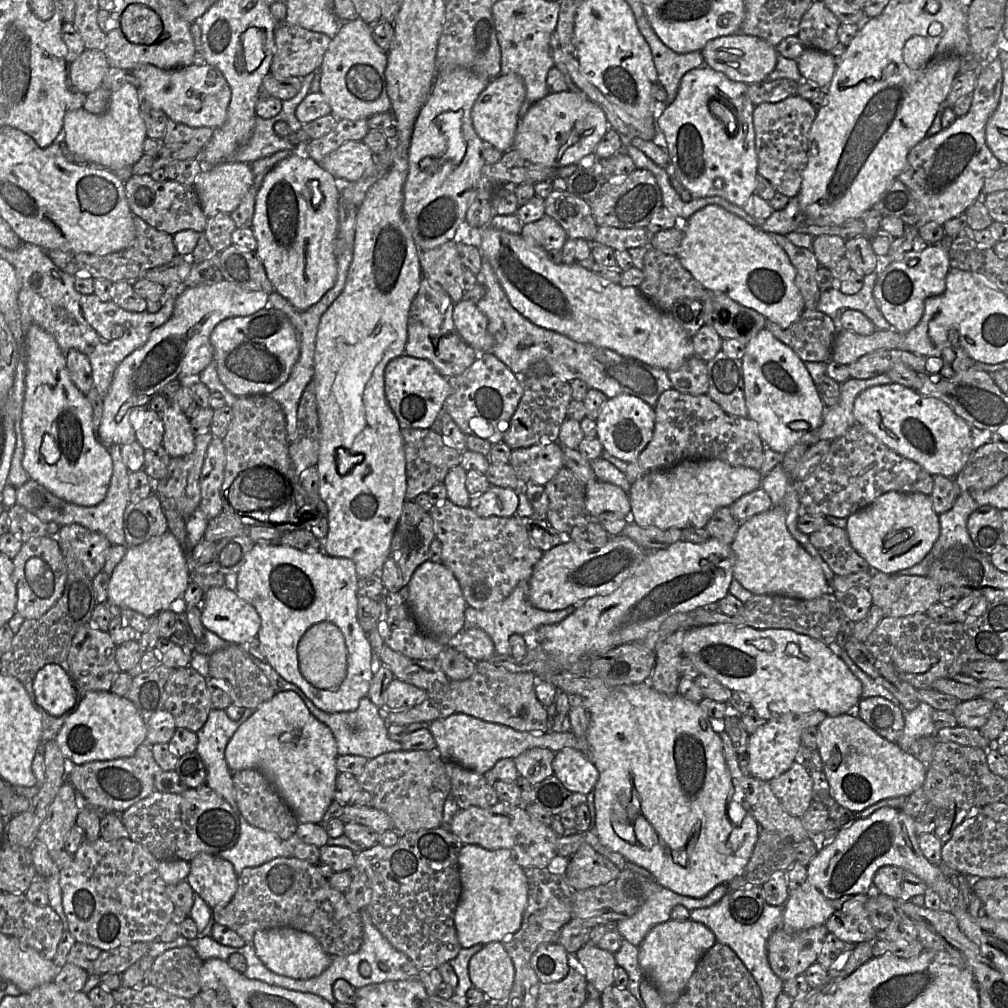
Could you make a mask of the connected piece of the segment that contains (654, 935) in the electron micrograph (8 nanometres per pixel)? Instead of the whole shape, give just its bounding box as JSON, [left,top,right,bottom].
[638,920,716,1004]

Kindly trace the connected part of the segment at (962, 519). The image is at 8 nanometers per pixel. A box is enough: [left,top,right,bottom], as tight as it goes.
[894,492,978,576]

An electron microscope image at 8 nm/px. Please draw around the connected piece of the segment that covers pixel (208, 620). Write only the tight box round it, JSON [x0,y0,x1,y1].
[201,587,261,645]

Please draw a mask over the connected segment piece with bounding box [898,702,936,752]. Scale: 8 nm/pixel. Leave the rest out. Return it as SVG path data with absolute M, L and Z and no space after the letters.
M920 702L914 710L904 711L904 728L898 741L901 749L909 752L911 745L917 739L935 735L936 727L932 720L934 710L928 703Z

